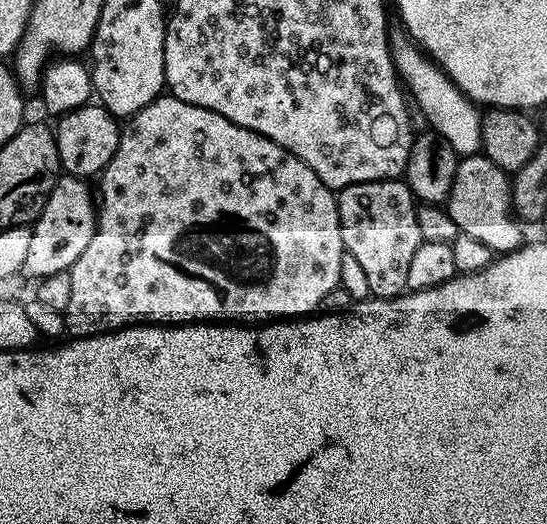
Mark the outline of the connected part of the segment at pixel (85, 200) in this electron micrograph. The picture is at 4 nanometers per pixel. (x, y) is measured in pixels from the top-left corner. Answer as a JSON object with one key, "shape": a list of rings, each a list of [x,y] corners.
{"shape":[[[67,173],[56,180],[54,189],[46,197],[42,213],[31,224],[30,253],[26,253],[23,274],[29,275],[32,281],[50,277],[50,273],[69,270],[96,232],[97,204],[94,202],[94,191],[87,187],[83,178]]]}

